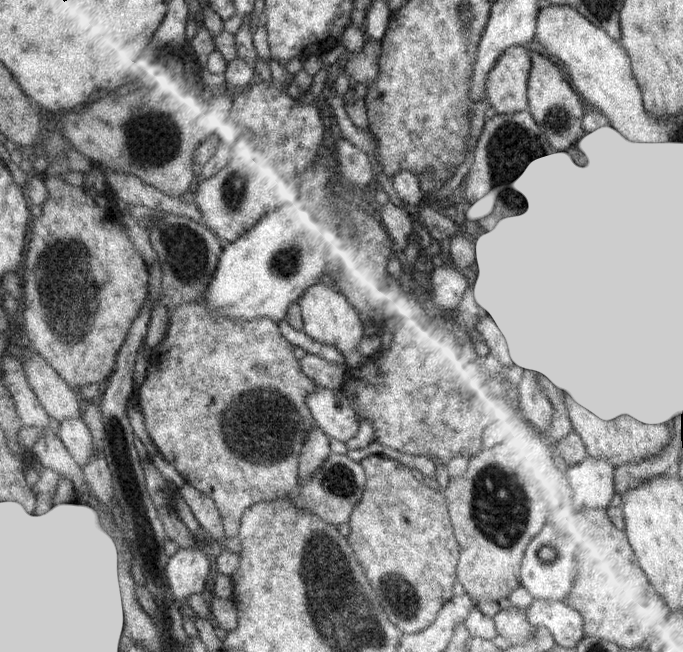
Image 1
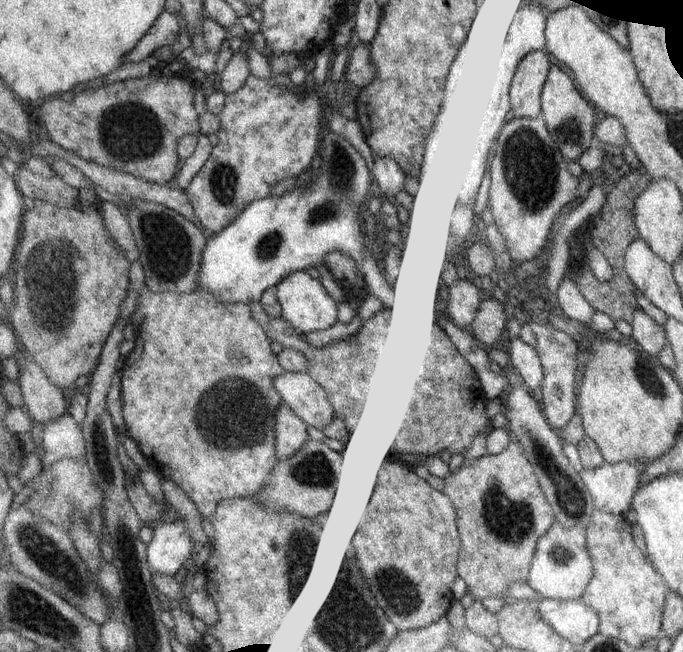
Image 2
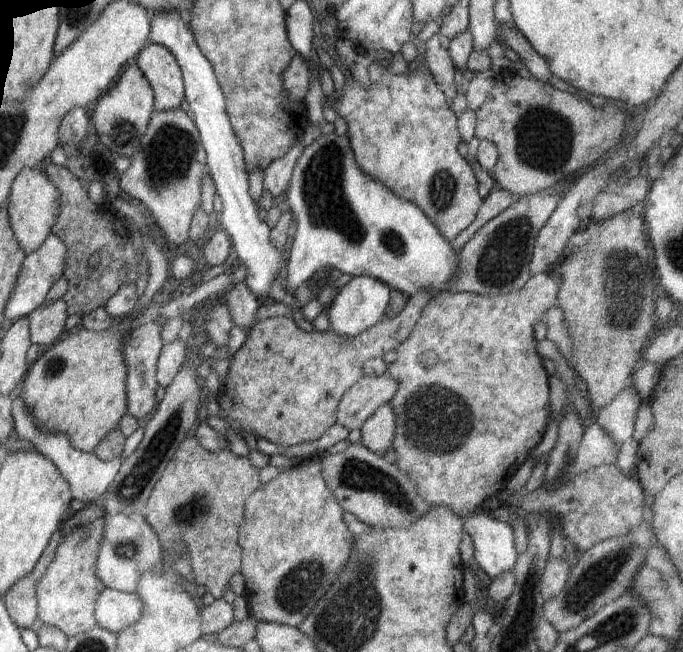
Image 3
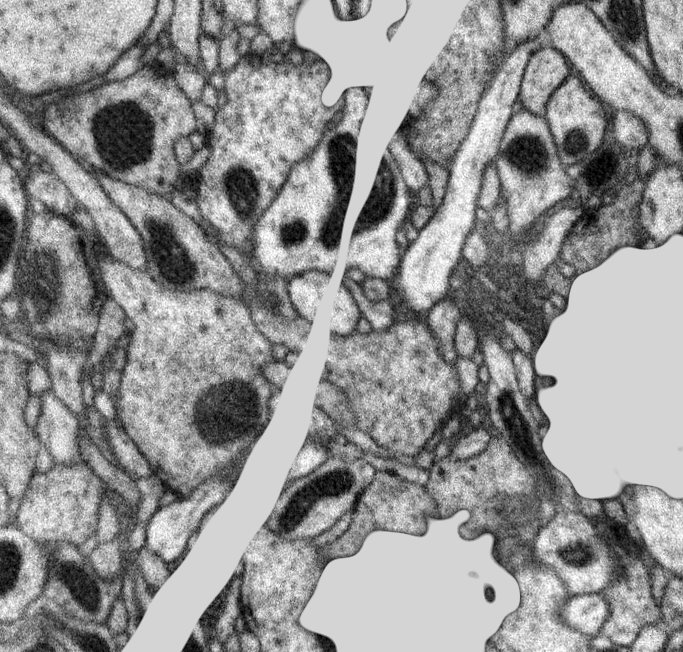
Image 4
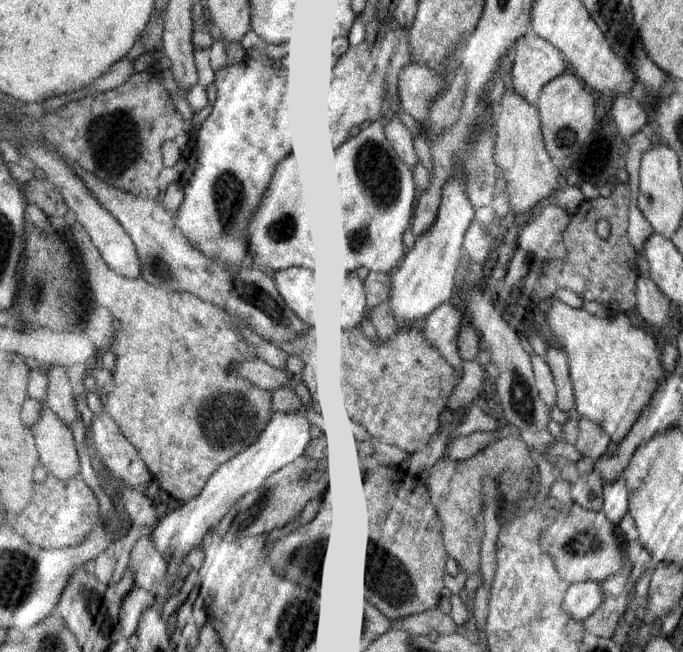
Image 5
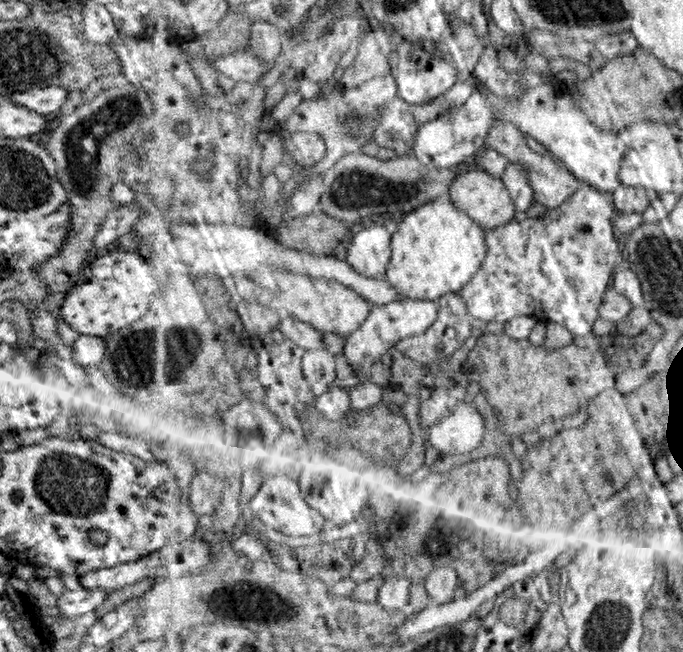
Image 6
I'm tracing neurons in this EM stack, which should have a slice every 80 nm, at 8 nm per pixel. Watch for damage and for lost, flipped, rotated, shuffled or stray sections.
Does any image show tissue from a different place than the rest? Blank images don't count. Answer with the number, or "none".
6

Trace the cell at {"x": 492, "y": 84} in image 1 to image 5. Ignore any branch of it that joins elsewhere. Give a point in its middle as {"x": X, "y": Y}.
{"x": 536, "y": 62}

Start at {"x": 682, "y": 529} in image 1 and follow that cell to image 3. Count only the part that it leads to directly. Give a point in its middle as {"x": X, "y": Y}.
{"x": 26, "y": 497}

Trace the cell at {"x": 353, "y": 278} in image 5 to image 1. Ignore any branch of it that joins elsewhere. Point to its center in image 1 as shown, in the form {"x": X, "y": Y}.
{"x": 327, "y": 317}

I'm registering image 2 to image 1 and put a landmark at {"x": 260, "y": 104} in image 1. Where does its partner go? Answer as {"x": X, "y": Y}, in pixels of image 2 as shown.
{"x": 256, "y": 105}

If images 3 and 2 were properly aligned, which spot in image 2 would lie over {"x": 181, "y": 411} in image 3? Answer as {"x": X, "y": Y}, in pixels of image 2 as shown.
{"x": 518, "y": 417}

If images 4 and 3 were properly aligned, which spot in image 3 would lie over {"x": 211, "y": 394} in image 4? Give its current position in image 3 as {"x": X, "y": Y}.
{"x": 457, "y": 400}

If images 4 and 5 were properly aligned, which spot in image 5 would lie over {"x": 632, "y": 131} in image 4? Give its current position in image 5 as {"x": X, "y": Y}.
{"x": 623, "y": 123}

